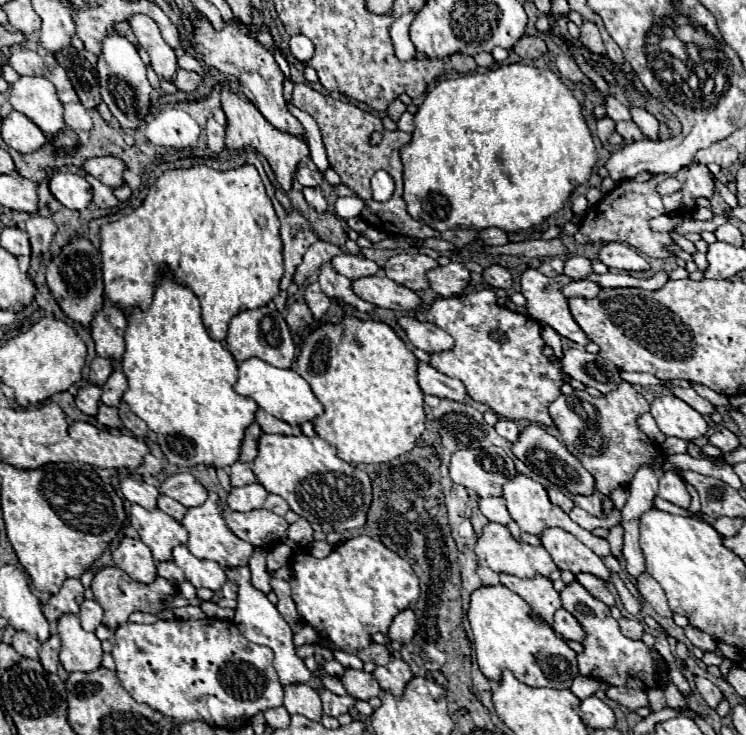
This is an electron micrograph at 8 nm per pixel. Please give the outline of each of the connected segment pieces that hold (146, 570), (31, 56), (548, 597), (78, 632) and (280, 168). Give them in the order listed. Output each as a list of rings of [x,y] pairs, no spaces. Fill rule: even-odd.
[[[124,538],[112,552],[112,558],[114,564],[122,568],[132,580],[142,584],[150,584],[156,580],[156,560],[142,540]]]
[[[16,46],[12,48],[12,56],[10,56],[10,66],[20,74],[20,76],[44,76],[46,80],[50,80],[58,92],[58,100],[62,104],[70,104],[70,102],[78,102],[78,96],[68,80],[68,74],[64,72],[64,68],[56,62],[54,56],[40,56],[34,50]]]
[[[500,574],[500,584],[506,586],[508,590],[512,590],[514,594],[518,594],[530,606],[532,616],[538,616],[548,624],[552,624],[554,612],[558,608],[562,608],[560,594],[554,590],[550,578],[536,576],[536,578],[520,580],[516,576]]]
[[[62,616],[58,620],[58,636],[62,640],[60,662],[66,668],[66,672],[92,672],[100,666],[100,640],[94,632],[86,632],[80,626],[78,616]]]
[[[222,88],[222,110],[226,114],[228,126],[226,126],[226,148],[234,152],[244,152],[244,150],[254,150],[262,154],[268,164],[272,166],[272,172],[276,176],[276,182],[284,192],[288,192],[294,184],[294,174],[298,164],[308,156],[308,146],[302,140],[296,140],[296,136],[288,136],[286,132],[280,132],[268,124],[268,120],[256,110],[252,102],[246,98]]]

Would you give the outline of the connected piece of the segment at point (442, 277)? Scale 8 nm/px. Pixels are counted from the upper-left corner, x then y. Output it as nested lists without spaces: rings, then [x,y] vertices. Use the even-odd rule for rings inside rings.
[[[450,262],[428,272],[428,280],[430,288],[440,296],[458,296],[470,282],[470,270],[460,262]]]

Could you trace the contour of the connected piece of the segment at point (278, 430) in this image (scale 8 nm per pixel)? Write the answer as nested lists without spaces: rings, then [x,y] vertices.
[[[264,410],[256,412],[256,422],[260,424],[262,432],[266,432],[266,434],[284,434],[284,436],[300,436],[302,434],[300,426],[286,424],[286,422],[282,422],[282,420],[266,414]]]

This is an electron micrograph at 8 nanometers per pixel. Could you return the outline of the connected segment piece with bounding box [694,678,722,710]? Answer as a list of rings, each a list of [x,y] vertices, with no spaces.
[[[694,678],[694,682],[696,682],[696,688],[698,688],[700,696],[704,698],[704,702],[706,702],[710,708],[716,710],[718,702],[722,700],[722,692],[718,690],[718,686],[714,686],[708,678]]]

